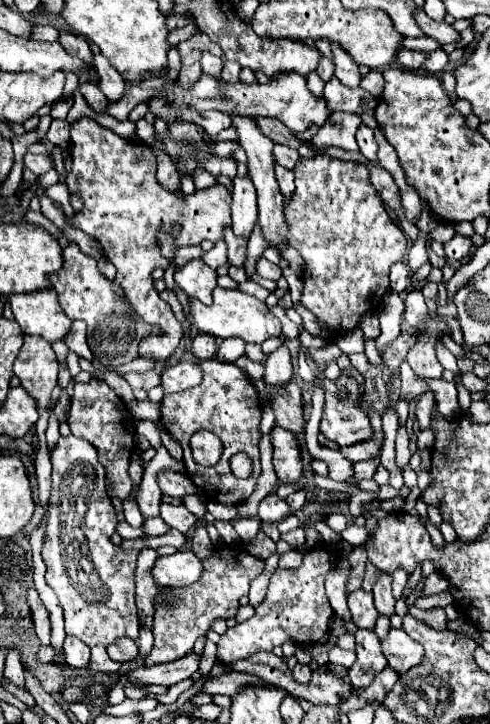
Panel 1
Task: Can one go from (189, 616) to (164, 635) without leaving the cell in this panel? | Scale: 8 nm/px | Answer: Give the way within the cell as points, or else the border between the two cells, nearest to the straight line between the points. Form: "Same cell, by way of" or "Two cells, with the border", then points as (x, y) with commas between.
Same cell, by way of (176, 623)

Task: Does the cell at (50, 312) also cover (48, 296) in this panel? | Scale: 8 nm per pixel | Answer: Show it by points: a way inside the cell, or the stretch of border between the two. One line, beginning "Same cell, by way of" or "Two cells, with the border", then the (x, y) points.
Same cell, by way of (48, 304)

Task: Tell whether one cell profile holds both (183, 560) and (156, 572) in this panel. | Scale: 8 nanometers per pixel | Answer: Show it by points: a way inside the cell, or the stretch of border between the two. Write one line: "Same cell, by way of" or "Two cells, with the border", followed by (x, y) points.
Same cell, by way of (169, 567)

